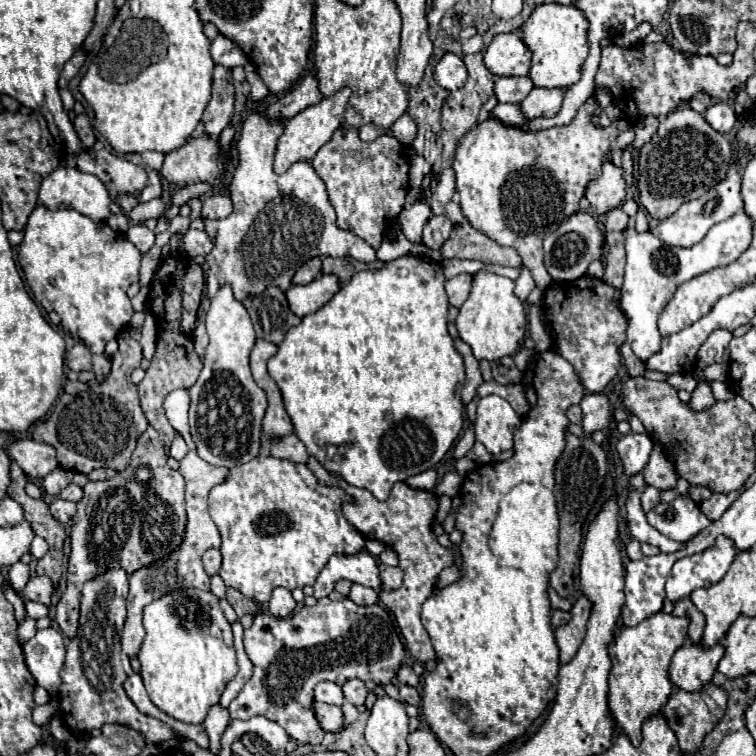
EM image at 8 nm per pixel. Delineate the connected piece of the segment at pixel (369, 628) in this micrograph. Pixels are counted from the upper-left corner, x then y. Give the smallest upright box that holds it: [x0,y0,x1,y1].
[230,598,406,744]

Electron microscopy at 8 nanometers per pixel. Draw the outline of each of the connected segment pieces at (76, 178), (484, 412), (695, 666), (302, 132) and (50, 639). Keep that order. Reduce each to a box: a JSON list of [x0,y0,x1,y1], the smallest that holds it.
[[38,166,110,222],[476,396,520,454],[670,642,724,692],[274,88,352,174],[24,628,64,694]]

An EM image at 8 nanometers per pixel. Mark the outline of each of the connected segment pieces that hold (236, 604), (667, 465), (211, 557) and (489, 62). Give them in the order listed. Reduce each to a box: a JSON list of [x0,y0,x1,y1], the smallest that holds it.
[[226,588,258,618],[644,440,678,490],[202,548,220,576],[484,32,532,76]]

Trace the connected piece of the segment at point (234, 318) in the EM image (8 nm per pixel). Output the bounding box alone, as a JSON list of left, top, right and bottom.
[190,286,266,468]

